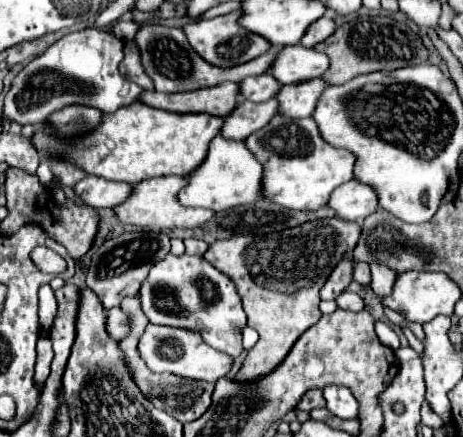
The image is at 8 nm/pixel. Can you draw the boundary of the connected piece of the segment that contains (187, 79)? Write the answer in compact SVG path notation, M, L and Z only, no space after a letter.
M146 26L136 34L136 44L140 48L142 54L142 64L148 72L148 76L154 80L156 92L166 92L166 94L174 94L174 92L190 92L190 90L200 90L200 88L208 88L208 86L216 86L220 82L242 82L248 76L258 76L264 74L272 68L278 52L284 46L272 46L264 56L258 56L256 60L250 60L248 64L242 66L234 66L234 68L218 68L208 64L206 60L202 60L192 46L186 40L186 34L180 28L162 28L162 26Z

